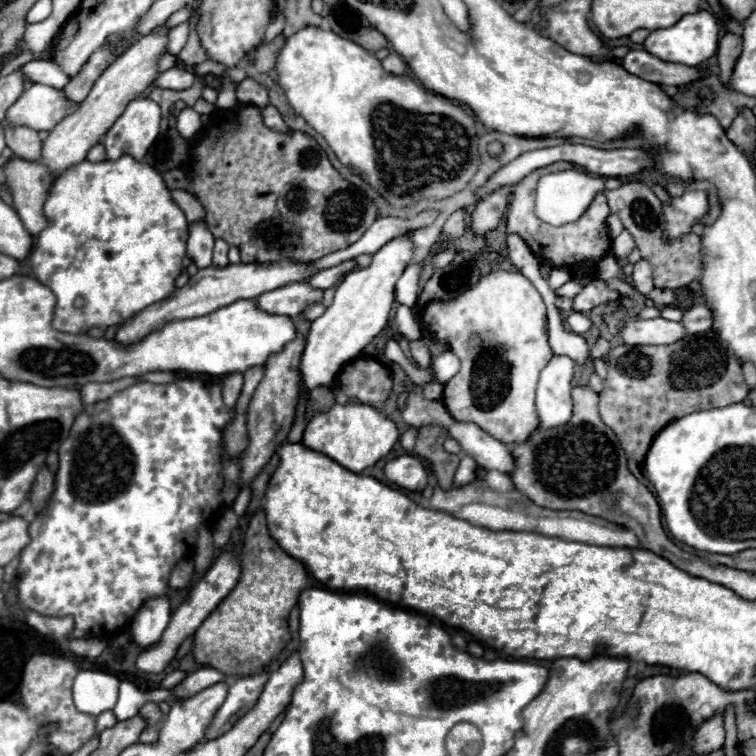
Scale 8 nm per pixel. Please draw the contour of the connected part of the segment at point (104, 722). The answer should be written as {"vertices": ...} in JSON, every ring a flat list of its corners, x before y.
{"vertices":[[102,712,102,714,96,718,96,730,98,730,98,734,100,734,104,728,112,728,116,722,118,722,118,720,116,720,116,716,114,716,112,712]]}

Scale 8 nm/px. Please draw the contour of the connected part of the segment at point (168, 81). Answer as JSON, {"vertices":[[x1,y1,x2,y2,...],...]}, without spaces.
{"vertices":[[170,68,162,72,160,78,156,78,156,84,160,84,160,88,170,88,170,90,188,90,194,86,194,82,196,76,182,68]]}

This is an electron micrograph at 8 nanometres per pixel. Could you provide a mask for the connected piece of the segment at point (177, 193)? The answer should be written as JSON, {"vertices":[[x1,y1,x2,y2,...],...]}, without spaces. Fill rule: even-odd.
{"vertices":[[172,190,172,200,178,204,178,208,186,214,188,222,194,222,194,220,200,220,204,218,204,208,202,204,186,190]]}

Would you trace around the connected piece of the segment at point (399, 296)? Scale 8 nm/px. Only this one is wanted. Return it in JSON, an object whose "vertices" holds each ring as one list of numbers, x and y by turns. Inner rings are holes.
{"vertices":[[410,264,404,274,400,276,400,280,396,282,396,300,400,304,406,304,412,308,412,304,418,302,420,296,420,274,422,274,424,266,422,264]]}

